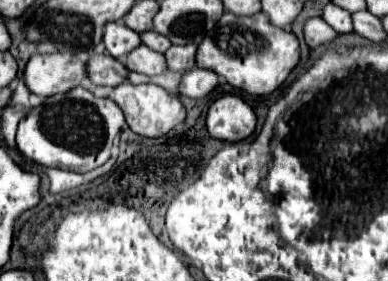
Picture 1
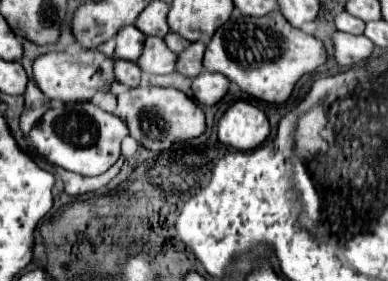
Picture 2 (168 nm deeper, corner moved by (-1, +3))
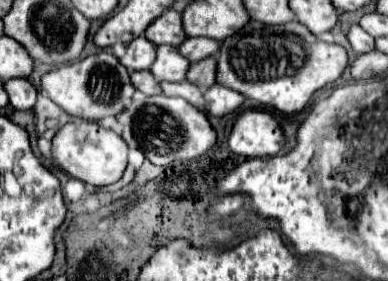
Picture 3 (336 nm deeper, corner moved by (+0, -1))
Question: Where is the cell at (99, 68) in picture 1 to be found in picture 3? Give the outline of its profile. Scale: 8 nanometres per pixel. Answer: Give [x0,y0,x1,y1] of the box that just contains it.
[131,71,161,95]

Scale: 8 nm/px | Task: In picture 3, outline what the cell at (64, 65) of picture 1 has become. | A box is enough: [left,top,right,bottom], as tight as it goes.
[41,51,135,121]

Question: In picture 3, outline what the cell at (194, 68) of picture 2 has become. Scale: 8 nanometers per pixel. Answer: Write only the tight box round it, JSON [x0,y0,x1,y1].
[187,57,217,89]

